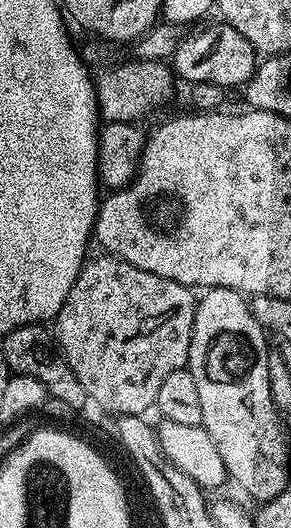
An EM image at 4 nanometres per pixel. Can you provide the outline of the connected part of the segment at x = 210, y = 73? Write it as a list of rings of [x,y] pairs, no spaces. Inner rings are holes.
[[[220,21],[219,26],[207,26],[200,34],[188,33],[179,42],[173,59],[173,70],[187,84],[207,81],[209,84],[219,85],[224,88],[236,86],[242,88],[255,74],[257,65],[257,51],[237,28],[229,23]]]

